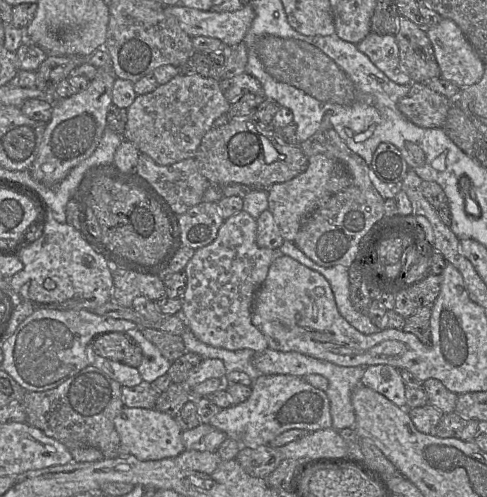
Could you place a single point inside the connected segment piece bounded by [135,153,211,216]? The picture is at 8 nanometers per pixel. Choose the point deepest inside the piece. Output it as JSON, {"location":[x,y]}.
{"location":[181,185]}

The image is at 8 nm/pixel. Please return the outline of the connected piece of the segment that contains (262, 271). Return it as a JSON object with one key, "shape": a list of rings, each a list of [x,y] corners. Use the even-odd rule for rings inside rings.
{"shape":[[[242,210],[224,220],[215,240],[195,250],[185,267],[187,285],[181,300],[181,315],[187,327],[201,342],[230,351],[250,349],[262,352],[268,348],[264,335],[253,325],[251,308],[254,295],[267,277],[271,263],[279,256],[279,250],[260,248],[256,243],[257,220]]]}

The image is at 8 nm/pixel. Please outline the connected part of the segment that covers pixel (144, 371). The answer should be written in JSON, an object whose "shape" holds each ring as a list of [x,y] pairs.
{"shape":[[[131,329],[126,332],[142,350],[142,361],[138,366],[138,371],[142,380],[152,383],[154,380],[167,374],[171,362],[169,362],[158,350],[158,348],[148,341],[141,330]]]}

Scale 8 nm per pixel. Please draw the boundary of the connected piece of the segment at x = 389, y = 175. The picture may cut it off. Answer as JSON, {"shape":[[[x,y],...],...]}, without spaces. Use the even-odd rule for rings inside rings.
{"shape":[[[383,142],[374,152],[371,169],[382,181],[401,185],[410,168],[396,146]]]}

